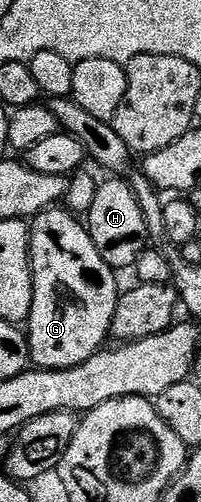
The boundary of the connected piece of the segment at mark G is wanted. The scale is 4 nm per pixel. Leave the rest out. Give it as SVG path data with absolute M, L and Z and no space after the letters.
M50 208L32 219L29 227L29 263L33 269L33 303L27 323L31 362L38 370L66 370L83 364L106 345L119 293L116 276L99 256L86 223L68 208Z

